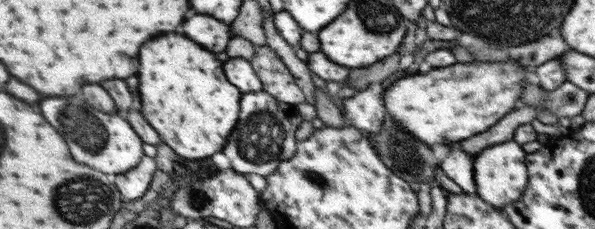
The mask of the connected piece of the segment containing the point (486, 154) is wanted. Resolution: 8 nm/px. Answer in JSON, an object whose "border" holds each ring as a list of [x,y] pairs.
{"border":[[[513,141],[499,143],[483,149],[477,157],[472,157],[472,176],[475,182],[475,196],[501,211],[503,205],[511,204],[522,197],[528,185],[525,157],[521,145]]]}

